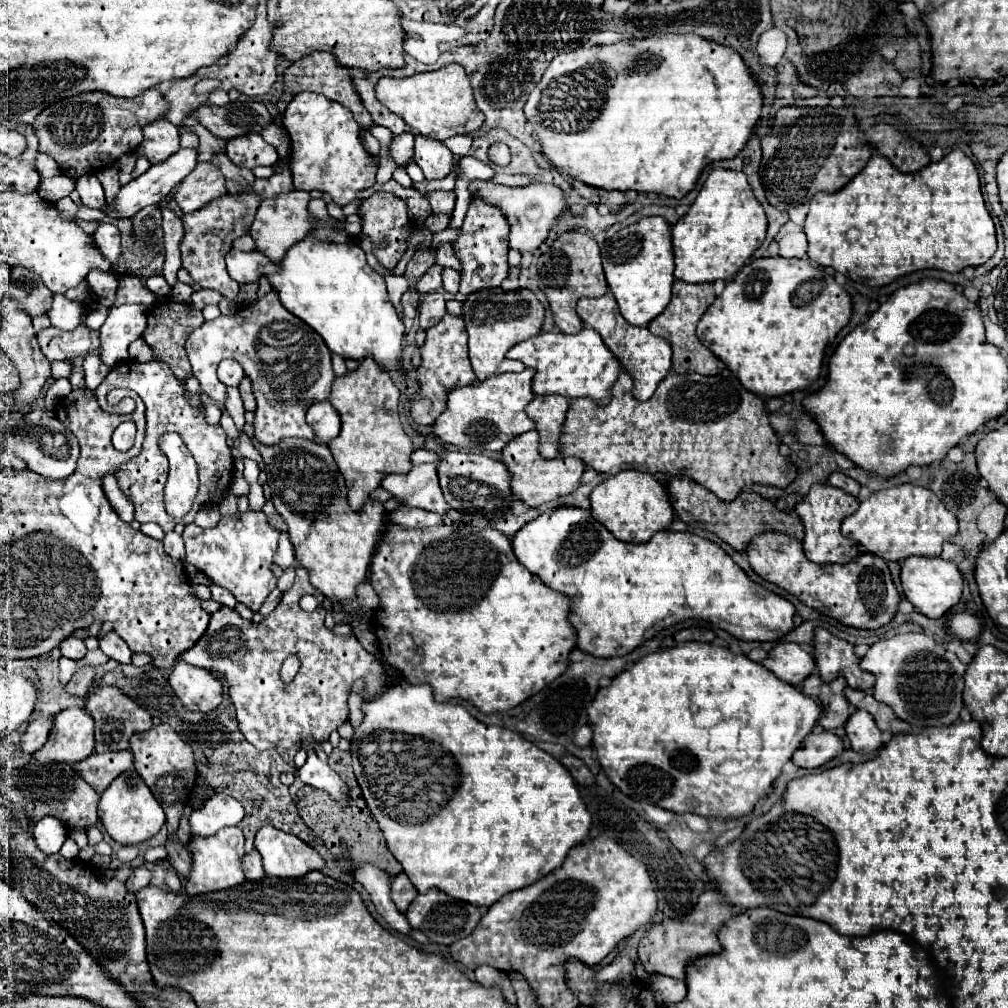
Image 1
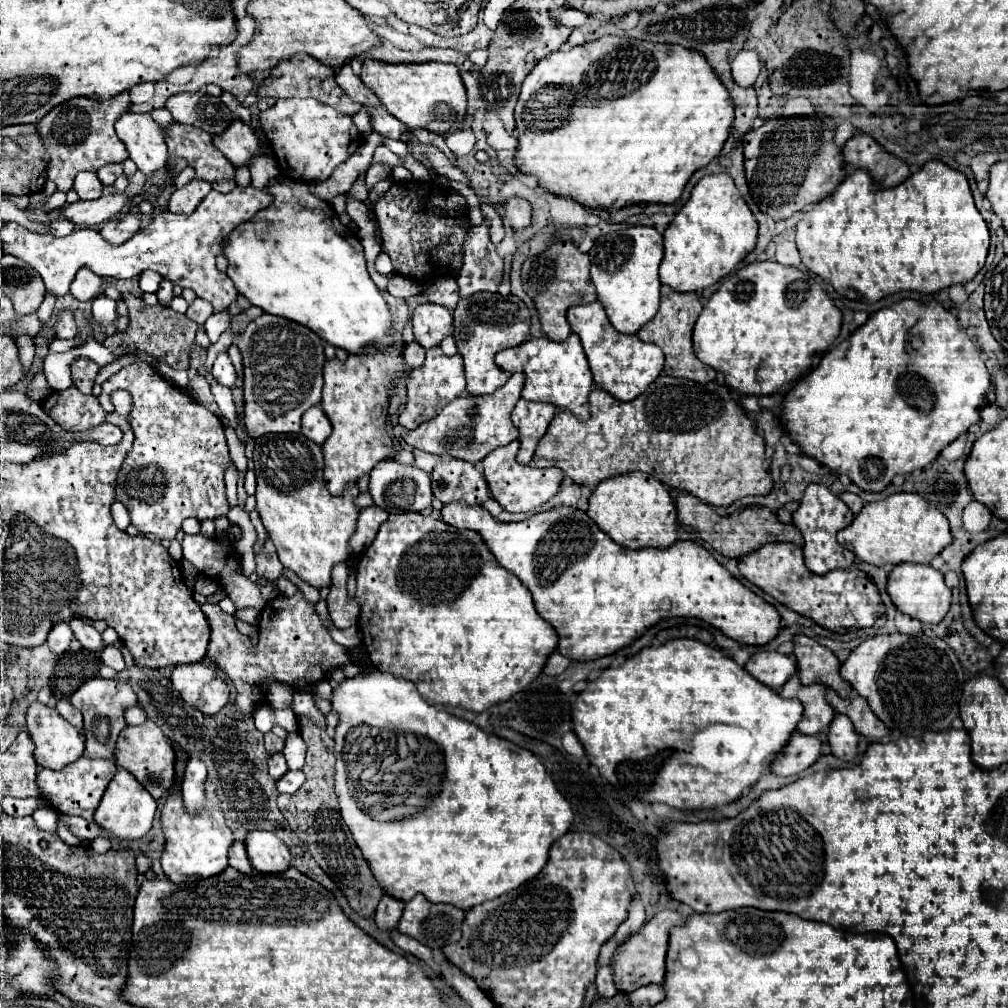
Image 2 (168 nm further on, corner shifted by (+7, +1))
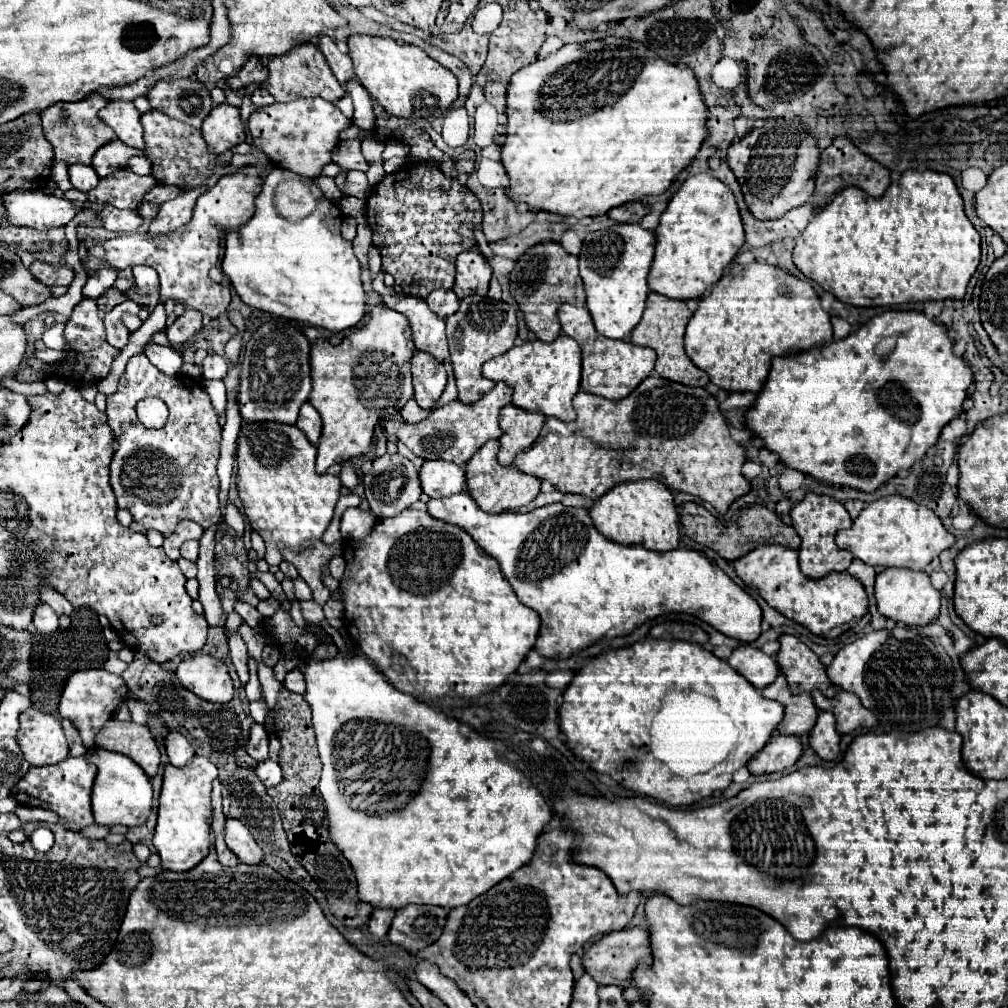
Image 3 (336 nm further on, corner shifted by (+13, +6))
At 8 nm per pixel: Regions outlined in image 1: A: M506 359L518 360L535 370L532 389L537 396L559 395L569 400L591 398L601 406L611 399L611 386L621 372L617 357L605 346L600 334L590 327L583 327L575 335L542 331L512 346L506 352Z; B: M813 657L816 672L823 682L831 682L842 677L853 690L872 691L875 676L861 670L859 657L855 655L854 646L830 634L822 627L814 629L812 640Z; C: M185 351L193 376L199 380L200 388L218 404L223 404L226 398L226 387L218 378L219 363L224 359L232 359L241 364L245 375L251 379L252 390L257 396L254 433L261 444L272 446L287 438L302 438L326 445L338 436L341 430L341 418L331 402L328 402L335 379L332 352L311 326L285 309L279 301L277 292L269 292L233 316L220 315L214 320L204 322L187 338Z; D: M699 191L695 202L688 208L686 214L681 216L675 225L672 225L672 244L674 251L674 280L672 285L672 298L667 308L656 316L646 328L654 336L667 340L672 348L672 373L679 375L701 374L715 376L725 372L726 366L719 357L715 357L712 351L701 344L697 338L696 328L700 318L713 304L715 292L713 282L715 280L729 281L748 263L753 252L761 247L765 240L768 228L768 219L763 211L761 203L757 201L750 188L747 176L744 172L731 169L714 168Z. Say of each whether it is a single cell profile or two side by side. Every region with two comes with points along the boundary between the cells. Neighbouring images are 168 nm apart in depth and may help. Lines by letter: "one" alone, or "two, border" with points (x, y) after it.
A: one
B: one
C: two, border (327, 400), (316, 401), (305, 413), (305, 421), (312, 429), (316, 440)
D: two, border (676, 279), (682, 279), (690, 283), (711, 283)

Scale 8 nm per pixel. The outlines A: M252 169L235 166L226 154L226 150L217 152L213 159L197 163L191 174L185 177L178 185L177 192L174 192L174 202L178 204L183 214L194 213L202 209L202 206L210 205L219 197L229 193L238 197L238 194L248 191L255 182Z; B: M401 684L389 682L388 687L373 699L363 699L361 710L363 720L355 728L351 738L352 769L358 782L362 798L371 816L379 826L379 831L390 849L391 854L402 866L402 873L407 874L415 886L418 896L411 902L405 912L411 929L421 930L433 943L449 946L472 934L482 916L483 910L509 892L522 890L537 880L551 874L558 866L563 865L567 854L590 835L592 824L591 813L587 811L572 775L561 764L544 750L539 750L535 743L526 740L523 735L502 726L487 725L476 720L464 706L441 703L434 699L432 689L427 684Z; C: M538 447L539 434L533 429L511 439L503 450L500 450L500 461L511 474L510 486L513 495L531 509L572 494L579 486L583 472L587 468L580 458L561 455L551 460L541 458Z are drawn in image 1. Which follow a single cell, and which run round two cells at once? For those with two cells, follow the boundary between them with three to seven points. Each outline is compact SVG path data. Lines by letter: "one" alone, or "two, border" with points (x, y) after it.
A: two, border (210, 161), (224, 177), (224, 185), (227, 192)
B: two, border (418, 894), (427, 891), (431, 887), (436, 887), (452, 897), (470, 902), (482, 910)
C: one

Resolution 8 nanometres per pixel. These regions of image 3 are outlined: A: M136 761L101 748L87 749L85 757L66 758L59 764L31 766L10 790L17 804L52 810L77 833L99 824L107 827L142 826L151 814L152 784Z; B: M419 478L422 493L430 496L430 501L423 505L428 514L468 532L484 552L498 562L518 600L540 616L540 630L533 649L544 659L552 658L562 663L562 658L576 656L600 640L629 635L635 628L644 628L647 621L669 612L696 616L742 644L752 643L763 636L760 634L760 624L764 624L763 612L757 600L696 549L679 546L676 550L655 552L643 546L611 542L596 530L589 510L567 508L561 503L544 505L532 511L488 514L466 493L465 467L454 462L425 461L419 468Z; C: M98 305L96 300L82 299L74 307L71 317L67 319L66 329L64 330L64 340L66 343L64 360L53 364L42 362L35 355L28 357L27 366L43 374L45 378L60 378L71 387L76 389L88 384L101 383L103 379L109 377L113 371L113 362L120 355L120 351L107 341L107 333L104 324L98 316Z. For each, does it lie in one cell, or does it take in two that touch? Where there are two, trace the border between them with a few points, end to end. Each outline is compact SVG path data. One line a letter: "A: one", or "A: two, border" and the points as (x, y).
A: two, border (84, 757), (96, 769), (90, 794), (91, 812), (95, 823)
B: two, border (465, 492), (461, 491), (430, 499)
C: one

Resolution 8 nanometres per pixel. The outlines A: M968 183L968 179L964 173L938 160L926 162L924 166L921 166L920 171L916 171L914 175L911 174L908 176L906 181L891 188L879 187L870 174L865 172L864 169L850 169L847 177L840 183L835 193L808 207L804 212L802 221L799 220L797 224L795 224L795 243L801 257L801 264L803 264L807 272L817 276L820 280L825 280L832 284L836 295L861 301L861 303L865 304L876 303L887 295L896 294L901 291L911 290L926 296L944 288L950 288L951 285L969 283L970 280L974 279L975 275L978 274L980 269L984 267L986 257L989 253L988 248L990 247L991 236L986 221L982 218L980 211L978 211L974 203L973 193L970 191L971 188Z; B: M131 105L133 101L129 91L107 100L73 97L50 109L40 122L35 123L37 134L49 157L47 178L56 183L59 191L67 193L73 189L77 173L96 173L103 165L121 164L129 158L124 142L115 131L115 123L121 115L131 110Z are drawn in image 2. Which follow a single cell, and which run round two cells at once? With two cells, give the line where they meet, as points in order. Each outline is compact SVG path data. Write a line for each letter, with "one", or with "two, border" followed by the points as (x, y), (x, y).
A: one
B: one

